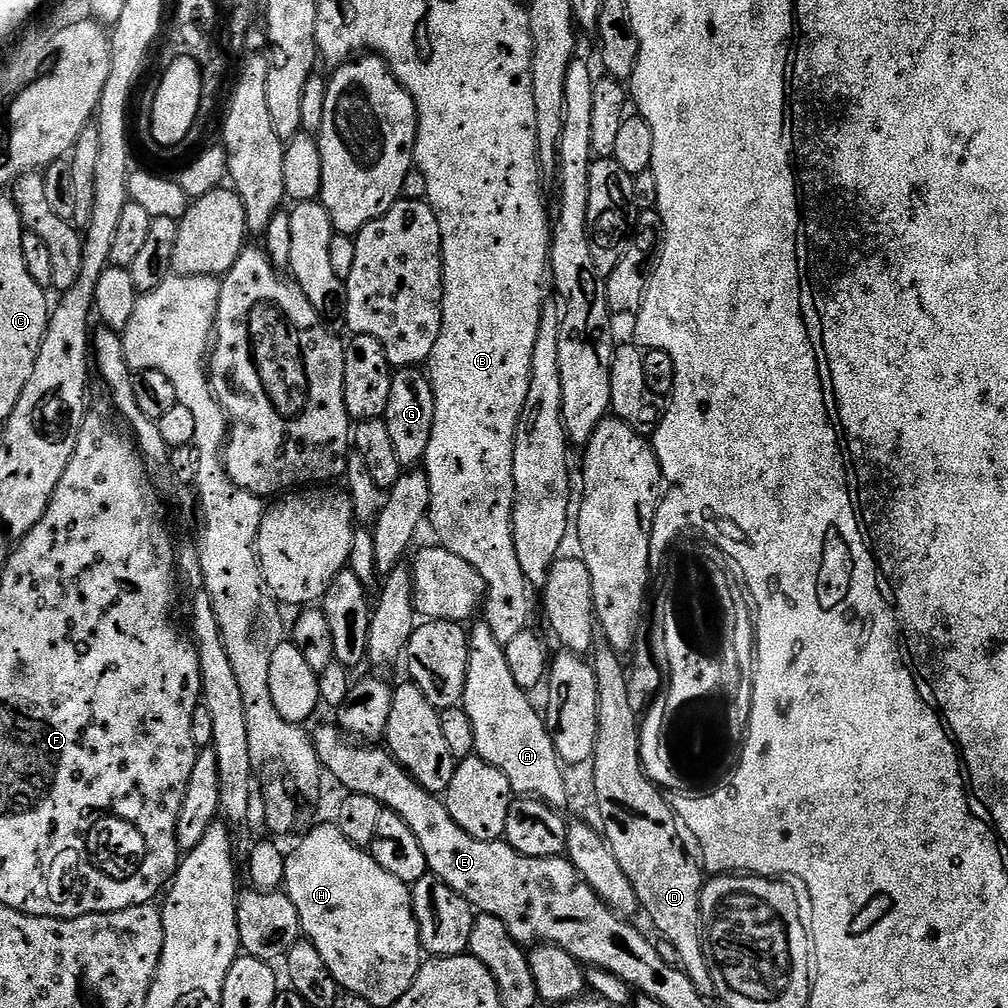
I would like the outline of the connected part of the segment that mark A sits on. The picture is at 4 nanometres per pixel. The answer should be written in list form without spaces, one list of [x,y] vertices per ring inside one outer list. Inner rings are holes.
[[[482,618],[477,619],[472,626],[468,632],[468,665],[462,706],[466,714],[470,714],[470,723],[474,725],[475,755],[490,762],[490,766],[502,770],[517,797],[542,800],[552,808],[563,809],[563,804],[568,804],[570,800],[563,782],[564,768],[559,754],[554,750],[545,717],[541,709],[539,712],[532,705],[532,700],[528,697],[531,695],[525,688],[514,682],[514,673],[506,663],[504,646],[498,642],[498,638],[494,638],[494,630],[490,630],[490,626]]]

